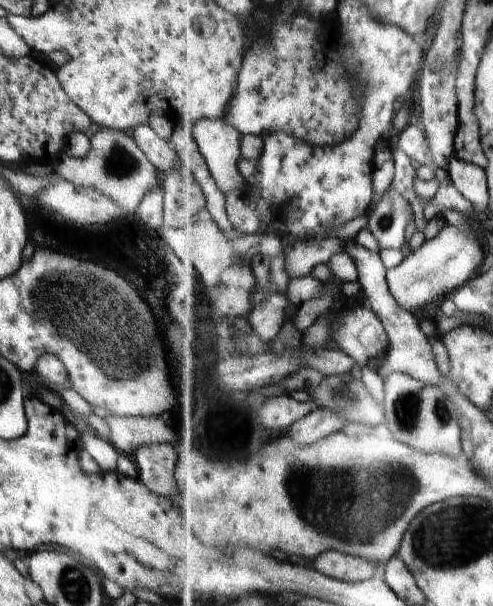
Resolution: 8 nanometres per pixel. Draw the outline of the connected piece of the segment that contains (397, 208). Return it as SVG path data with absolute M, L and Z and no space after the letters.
M390 190L371 215L367 226L380 240L383 249L401 249L408 246L406 232L415 220L412 202L402 192Z

